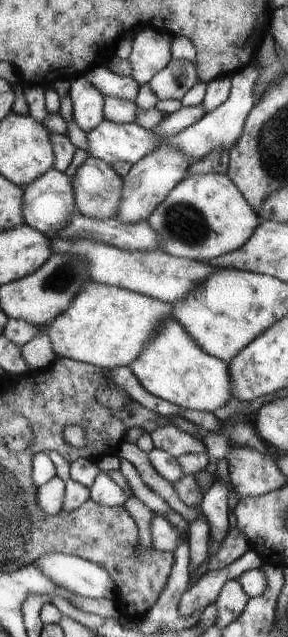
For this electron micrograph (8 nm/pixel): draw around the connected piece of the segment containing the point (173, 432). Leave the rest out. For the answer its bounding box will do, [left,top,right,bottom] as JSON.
[150,423,208,457]

